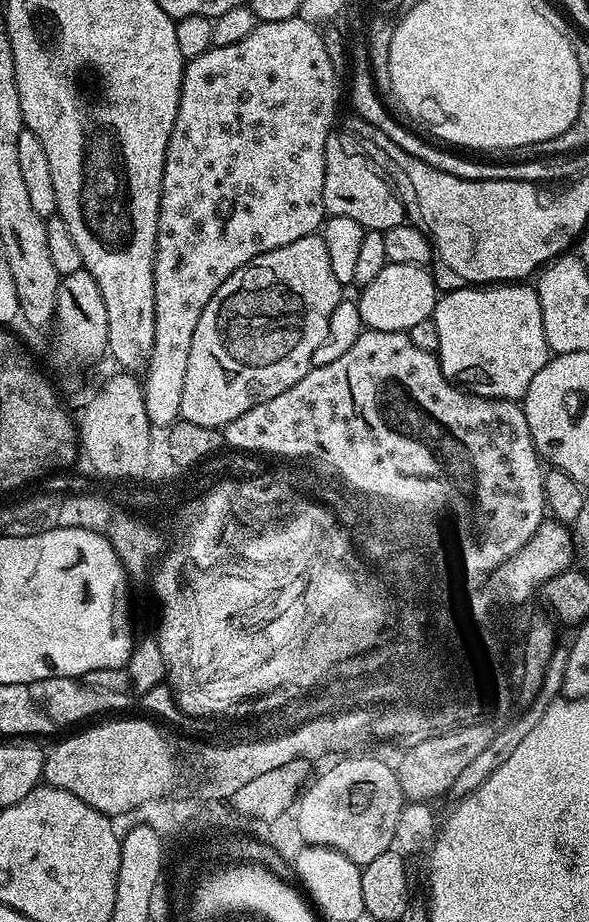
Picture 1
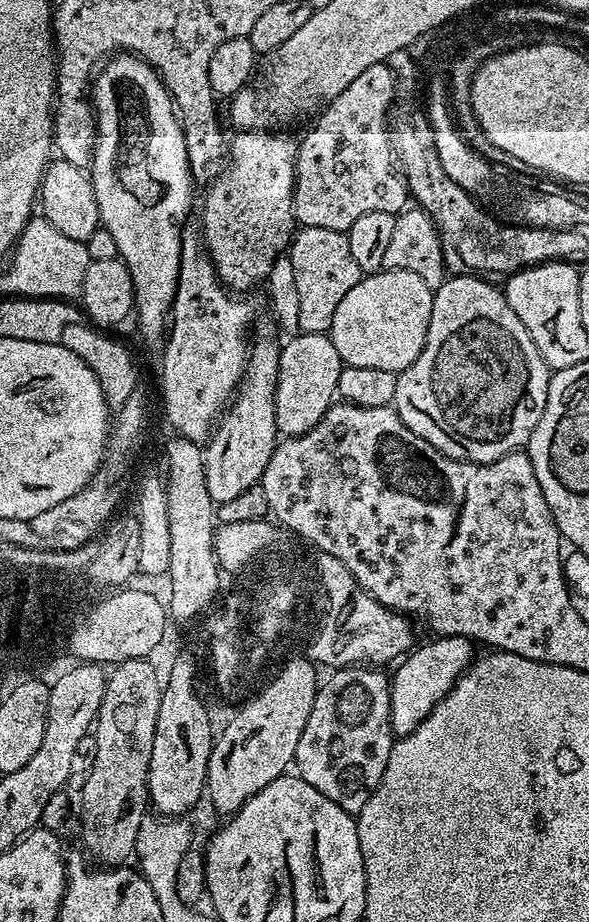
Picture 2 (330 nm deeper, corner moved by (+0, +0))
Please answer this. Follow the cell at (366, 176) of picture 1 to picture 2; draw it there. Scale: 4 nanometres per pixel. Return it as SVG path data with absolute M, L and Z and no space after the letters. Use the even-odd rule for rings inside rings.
M387 63L375 64L374 66L366 66L366 70L362 70L362 74L358 74L358 78L354 78L354 82L350 82L350 86L346 86L346 90L342 90L342 94L338 94L338 98L334 98L330 103L315 117L316 125L309 130L304 136L304 141L299 141L296 149L296 185L294 186L294 210L296 211L296 219L305 228L310 226L322 226L322 230L338 230L347 233L350 226L354 226L354 222L358 222L358 218L362 218L362 214L374 214L375 212L395 212L397 214L404 211L410 204L410 193L408 185L404 183L401 169L398 167L396 153L392 147L392 138L388 130L388 108L391 106L396 94L396 77L391 70L388 69Z

